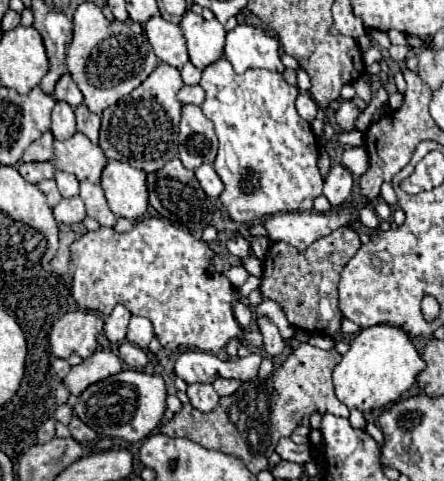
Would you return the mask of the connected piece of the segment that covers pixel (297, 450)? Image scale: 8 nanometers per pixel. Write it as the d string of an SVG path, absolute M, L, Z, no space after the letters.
M280 438L278 446L276 446L276 452L278 452L284 460L290 460L290 462L296 462L296 464L304 464L304 462L312 460L310 446L308 446L308 444L298 446L298 444L294 444L290 438Z

